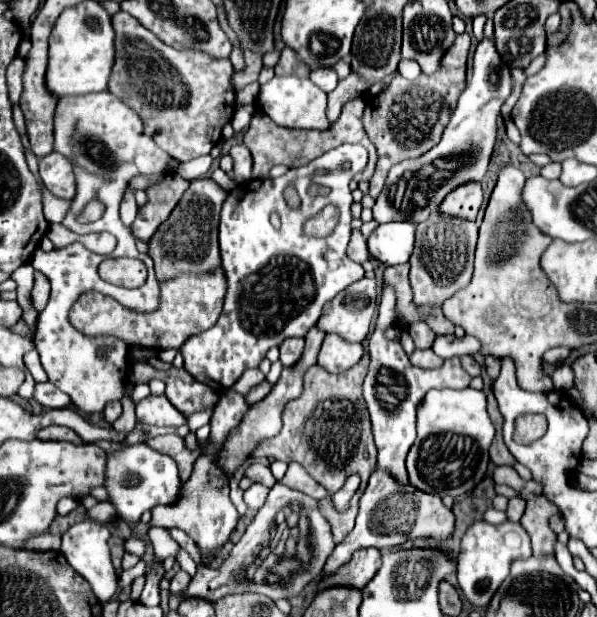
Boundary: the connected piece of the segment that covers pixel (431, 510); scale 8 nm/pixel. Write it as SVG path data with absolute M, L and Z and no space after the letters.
M377 468L371 474L369 484L361 496L355 528L341 544L335 546L333 554L325 562L323 576L333 576L343 564L351 560L355 550L361 550L361 548L383 550L383 548L405 544L407 540L415 540L415 538L447 540L453 528L455 528L453 512L443 506L441 498L429 496L425 492L417 492L417 488L413 488L411 484L409 488L401 488L401 484L393 484L393 480L389 480L389 476L385 476L385 472Z

